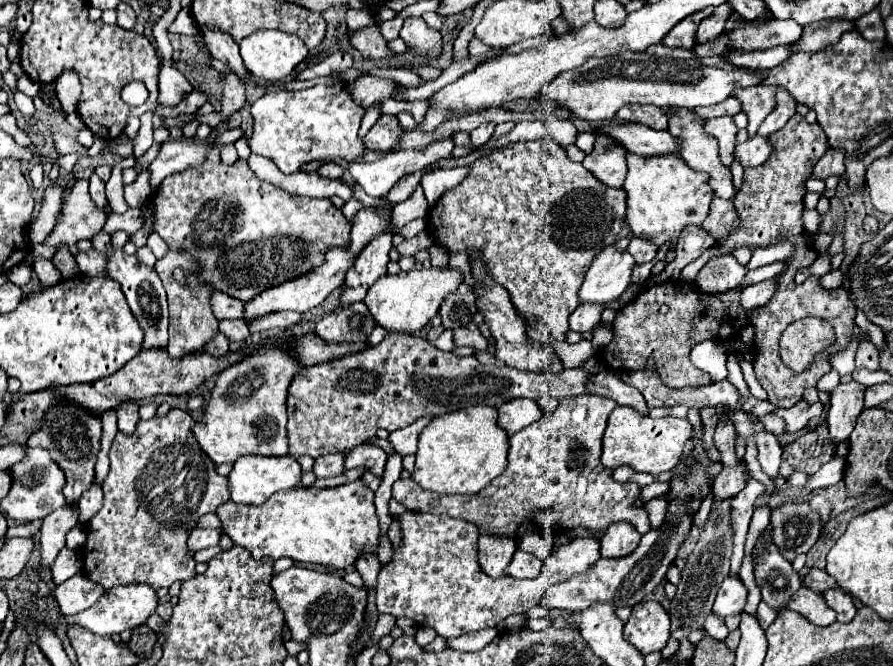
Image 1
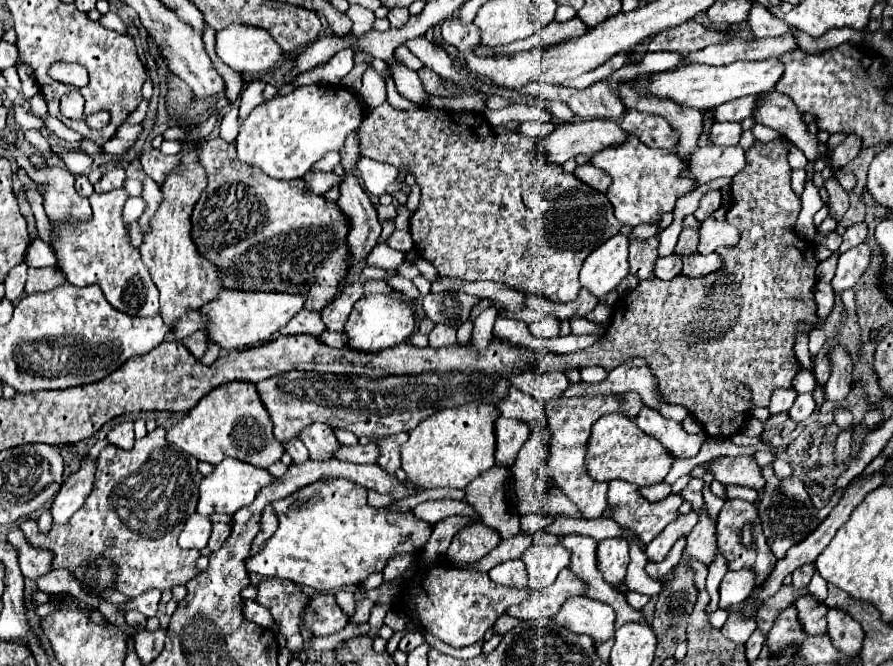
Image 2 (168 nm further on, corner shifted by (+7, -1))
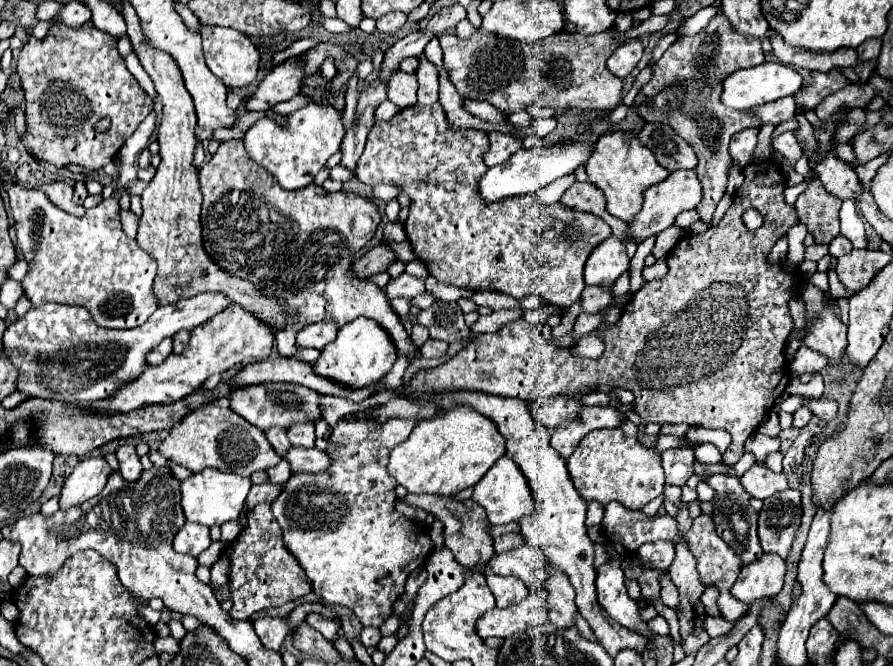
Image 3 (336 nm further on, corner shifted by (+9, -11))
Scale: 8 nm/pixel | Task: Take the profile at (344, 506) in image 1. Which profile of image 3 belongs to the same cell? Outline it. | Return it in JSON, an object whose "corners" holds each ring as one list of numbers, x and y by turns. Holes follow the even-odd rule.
{"corners":[[392,418,384,426,370,420,340,420,330,436,332,442,340,442,340,448,326,450,332,454,332,468,316,476,292,474,284,484,284,492,274,502,274,516,282,528,284,546,304,568,312,582,312,592,320,596,326,606,348,606,354,610,362,626,380,626,392,614,392,604,404,592,406,578,412,570,420,568,432,552,428,528,410,522,394,510,396,480,392,480,386,470,390,452,408,440,414,426,416,420,406,418]]}

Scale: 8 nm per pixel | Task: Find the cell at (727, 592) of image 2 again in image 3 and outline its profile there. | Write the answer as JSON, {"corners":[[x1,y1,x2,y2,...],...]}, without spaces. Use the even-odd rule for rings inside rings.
{"corners":[[764,554,760,560,744,566,732,586,732,596,744,604,764,596,776,596,782,590,786,564,780,556]]}

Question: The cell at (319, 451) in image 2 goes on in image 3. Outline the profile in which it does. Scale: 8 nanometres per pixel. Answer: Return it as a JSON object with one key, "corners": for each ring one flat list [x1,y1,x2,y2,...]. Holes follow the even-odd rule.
{"corners":[[294,424,292,428,288,428,288,438,292,440,294,446,312,448,314,442,316,442,314,424]]}

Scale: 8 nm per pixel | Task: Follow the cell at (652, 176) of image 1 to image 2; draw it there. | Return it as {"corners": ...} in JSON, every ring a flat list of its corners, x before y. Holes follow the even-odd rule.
{"corners":[[628,136,618,146,610,146,606,150,594,154,590,158,590,164,604,170,612,178,612,184,610,184,606,196,614,206,616,218,628,226,658,222,662,214,674,210,674,202,680,196,688,194,694,188,694,180,680,178,680,172,686,166,674,152,648,148,634,136]]}

